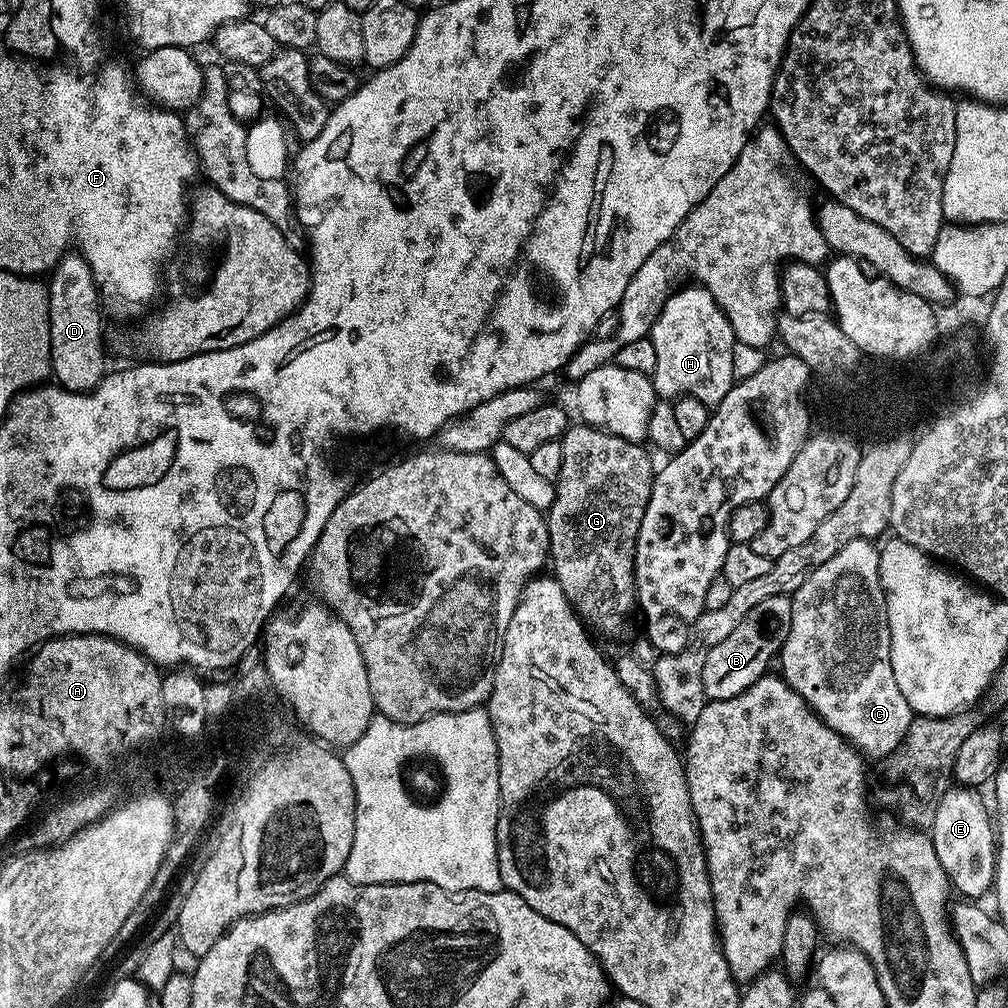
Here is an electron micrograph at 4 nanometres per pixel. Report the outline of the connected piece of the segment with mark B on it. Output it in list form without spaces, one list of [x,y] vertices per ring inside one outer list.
[[[775,596],[766,598],[766,602],[758,602],[742,622],[738,622],[738,630],[730,634],[730,638],[722,638],[710,654],[706,654],[706,666],[702,666],[702,690],[708,700],[725,700],[742,694],[759,678],[769,671],[768,663],[777,659],[783,648],[792,617],[791,596]]]

